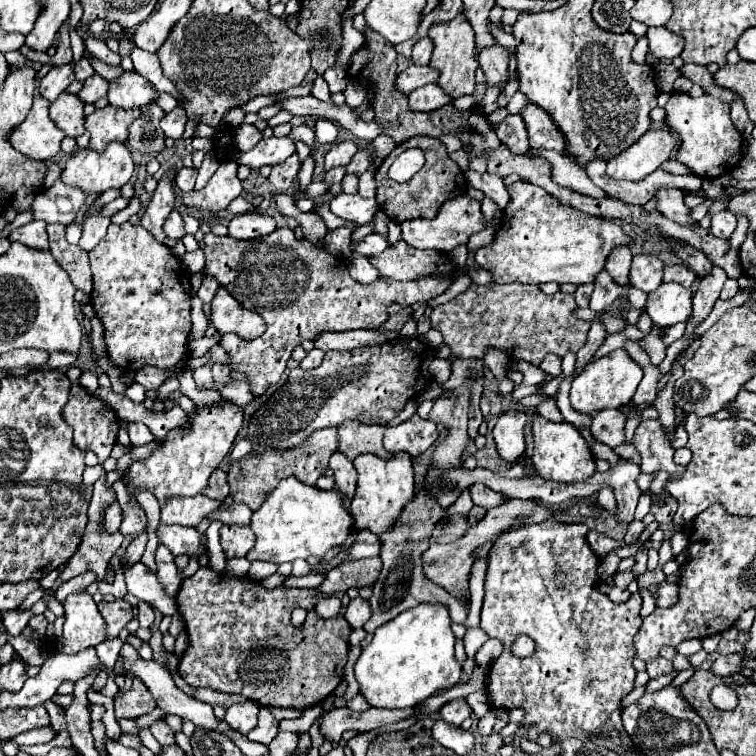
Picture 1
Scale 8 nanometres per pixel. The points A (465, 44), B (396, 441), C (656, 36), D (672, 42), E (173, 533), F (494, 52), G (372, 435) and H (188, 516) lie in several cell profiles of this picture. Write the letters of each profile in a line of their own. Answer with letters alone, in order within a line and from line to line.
A
B
C D
E
F
G
H

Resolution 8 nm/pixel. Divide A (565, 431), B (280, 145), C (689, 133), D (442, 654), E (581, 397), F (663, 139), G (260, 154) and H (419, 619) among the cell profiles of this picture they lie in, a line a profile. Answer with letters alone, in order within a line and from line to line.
A
B G
C
D H
E
F

